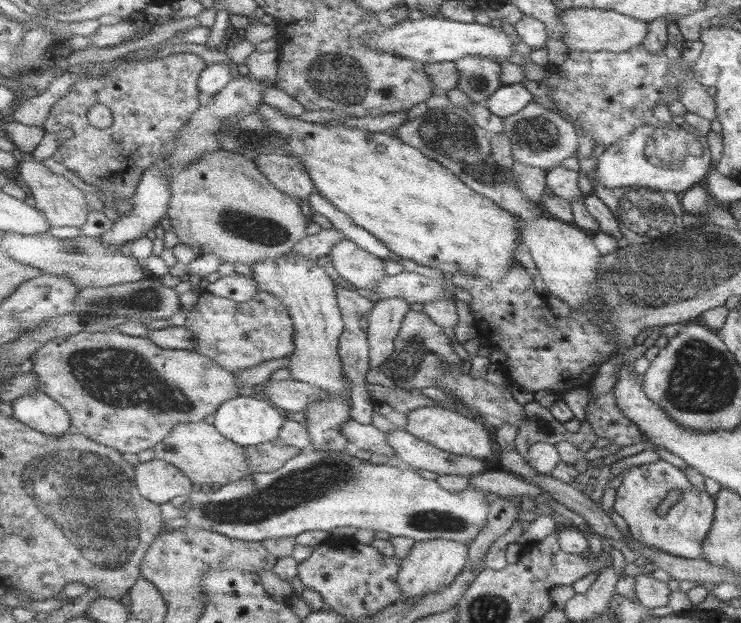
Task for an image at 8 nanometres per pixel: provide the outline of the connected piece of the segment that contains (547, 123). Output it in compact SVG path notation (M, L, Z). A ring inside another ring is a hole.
M530 103L522 112L505 118L506 130L513 140L514 158L521 163L552 170L566 158L576 156L582 142L581 134L574 122L566 115L546 108L539 103Z

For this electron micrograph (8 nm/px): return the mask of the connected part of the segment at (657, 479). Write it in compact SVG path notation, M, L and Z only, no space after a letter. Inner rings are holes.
M664 460L632 466L624 469L620 476L622 476L622 483L615 489L616 500L613 510L624 518L634 541L682 558L705 558L702 543L714 521L714 496L693 487L682 470ZM675 488L682 491L680 500L668 510L664 517L659 517L656 513L658 504L666 498L669 490Z

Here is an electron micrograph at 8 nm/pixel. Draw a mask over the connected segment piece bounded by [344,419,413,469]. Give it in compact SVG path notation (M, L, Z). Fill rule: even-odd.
M355 419L344 424L344 435L350 439L354 448L371 451L388 456L390 463L395 464L398 468L413 469L413 467L402 459L402 456L390 446L386 440L386 433L380 431L374 424L366 425L357 422Z

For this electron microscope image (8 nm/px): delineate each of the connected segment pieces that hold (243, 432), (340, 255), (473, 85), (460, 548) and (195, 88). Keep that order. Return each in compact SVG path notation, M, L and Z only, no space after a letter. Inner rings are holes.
M247 393L239 398L226 402L219 408L218 413L215 415L215 426L230 440L241 444L241 446L258 446L266 442L274 442L281 437L284 422L288 418L284 418L280 414L278 408L274 408L268 402L264 402L264 397L259 397L253 393Z
M345 238L334 247L330 256L339 274L356 287L374 291L377 284L389 276L386 260L362 248L352 239Z
M468 56L456 61L460 71L459 88L466 91L475 102L486 103L505 85L503 65L487 57Z
M456 540L418 541L417 544L414 545L412 554L403 561L401 578L399 578L399 583L403 588L403 597L399 602L405 601L406 599L416 600L422 595L438 592L444 587L450 586L465 571L465 568L469 566L470 549L471 545L456 542Z
M182 52L148 63L125 62L101 78L79 80L71 92L58 101L45 124L44 129L52 135L66 128L71 128L74 132L73 137L57 145L58 149L53 154L55 160L72 169L88 184L94 184L102 192L99 198L110 208L117 208L120 199L134 198L145 172L171 155L177 148L177 140L181 138L186 125L206 101L201 91L201 76L206 67L208 64L202 56ZM96 104L105 104L112 110L114 123L111 127L100 129L90 125L88 110Z

